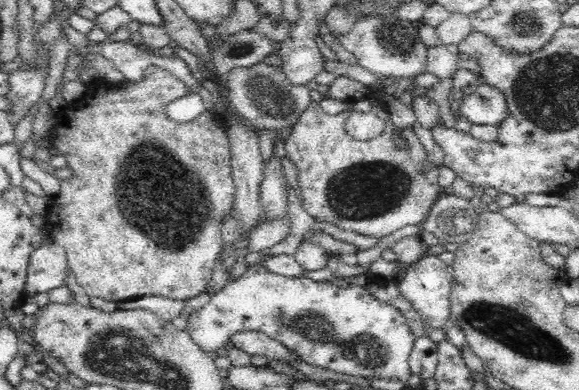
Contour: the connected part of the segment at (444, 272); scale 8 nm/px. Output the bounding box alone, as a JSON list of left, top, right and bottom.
[399,252,452,329]

